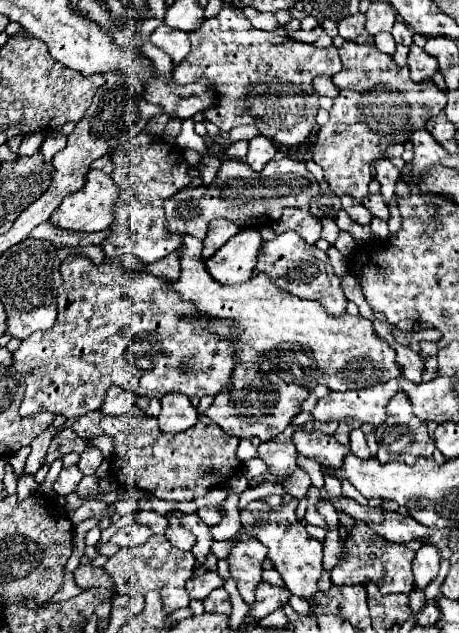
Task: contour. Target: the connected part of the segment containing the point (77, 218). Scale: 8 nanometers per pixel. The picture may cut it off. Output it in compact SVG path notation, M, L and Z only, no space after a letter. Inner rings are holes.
M88 169L86 173L86 183L80 191L64 197L64 201L60 203L60 207L52 213L50 223L56 227L64 227L64 229L74 229L74 231L102 231L108 229L112 223L112 207L118 199L118 187L114 185L114 181L96 169Z

